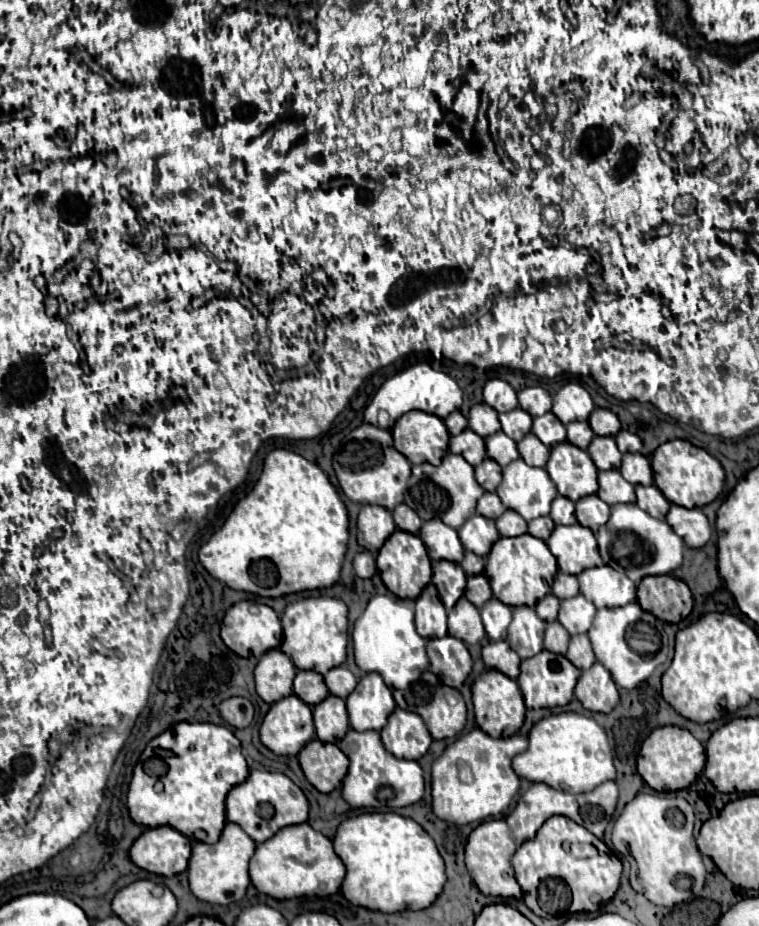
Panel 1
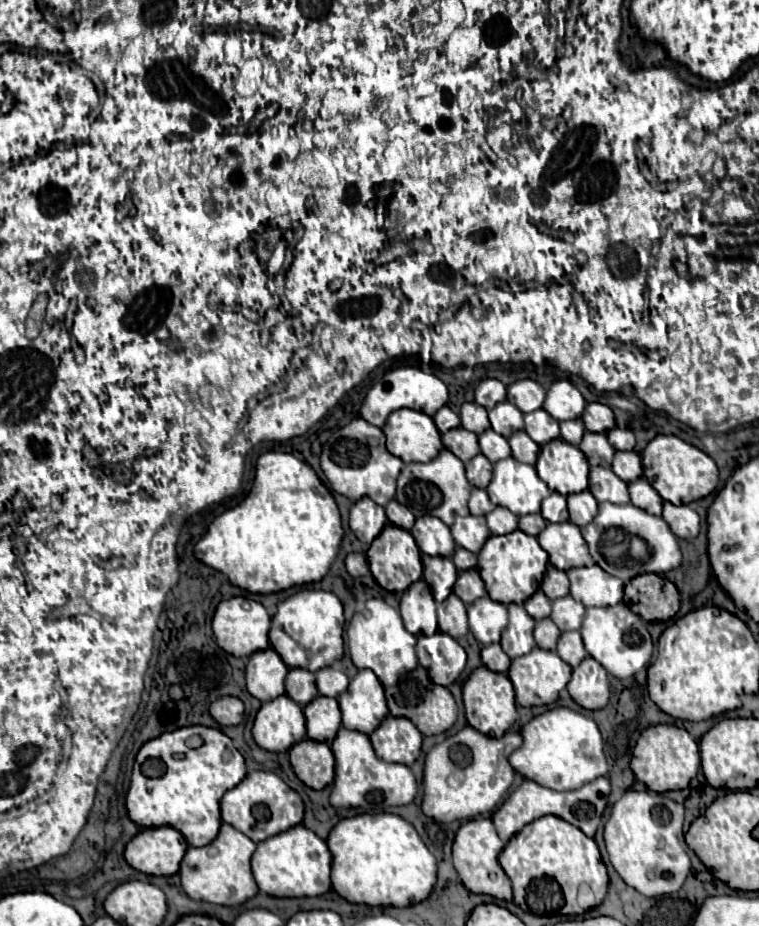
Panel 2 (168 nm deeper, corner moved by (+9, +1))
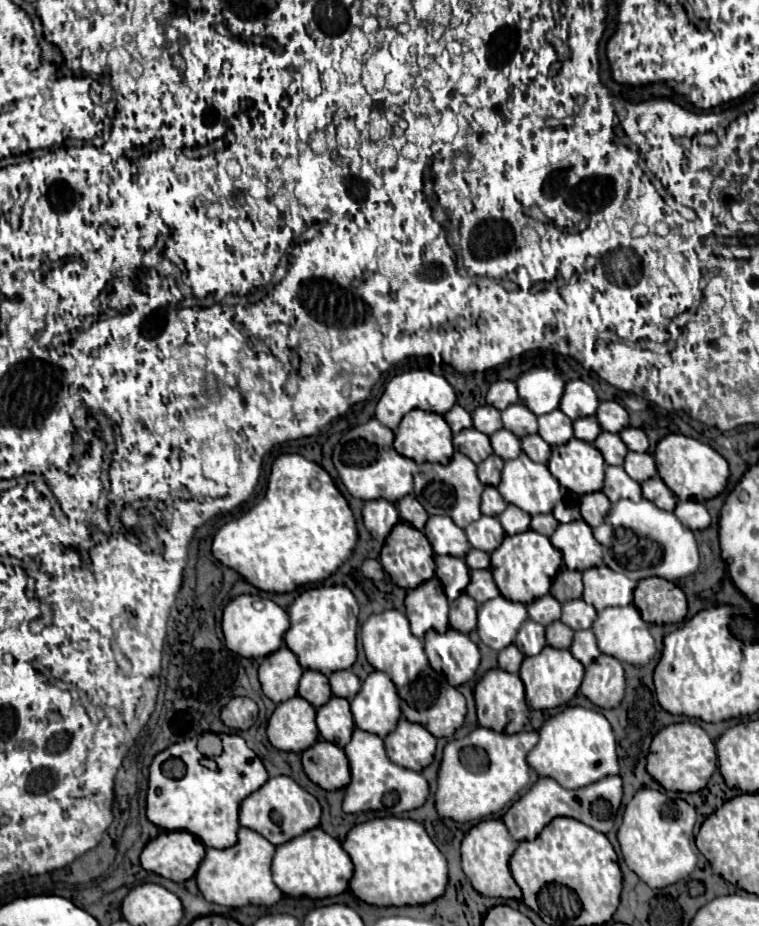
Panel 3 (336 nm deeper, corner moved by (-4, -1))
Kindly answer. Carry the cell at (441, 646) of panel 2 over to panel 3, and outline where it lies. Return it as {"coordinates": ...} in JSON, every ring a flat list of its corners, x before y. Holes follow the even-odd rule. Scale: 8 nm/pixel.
{"coordinates":[[448,629,446,633,428,631,424,637,424,649,434,670,448,679,452,687,470,681,480,665,480,649,468,639,468,635]]}

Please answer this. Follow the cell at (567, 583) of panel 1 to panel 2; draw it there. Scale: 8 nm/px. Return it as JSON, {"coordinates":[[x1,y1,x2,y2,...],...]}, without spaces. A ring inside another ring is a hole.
{"coordinates":[[549,565,547,571,545,571,545,579,543,579,543,583,541,583,541,591,543,591,551,601,569,595,569,579,567,579,567,573,555,569,553,565]]}

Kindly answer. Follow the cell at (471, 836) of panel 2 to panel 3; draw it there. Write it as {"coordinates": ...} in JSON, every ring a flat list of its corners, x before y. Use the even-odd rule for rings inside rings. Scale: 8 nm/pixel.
{"coordinates":[[488,819,488,821,480,821,478,825,474,825,468,835,462,841,462,869,466,873,466,877,470,879,472,887,486,895,486,897,502,897,502,899,522,899,522,891,516,885,508,861,512,857,512,853,516,851,518,841,508,833,504,821,500,819]]}

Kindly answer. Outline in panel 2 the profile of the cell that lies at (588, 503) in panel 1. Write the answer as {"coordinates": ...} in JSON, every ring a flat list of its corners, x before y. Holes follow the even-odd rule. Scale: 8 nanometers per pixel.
{"coordinates":[[589,491,573,493,567,497,567,509,569,509,569,521,579,527,585,527,597,515,597,499]]}

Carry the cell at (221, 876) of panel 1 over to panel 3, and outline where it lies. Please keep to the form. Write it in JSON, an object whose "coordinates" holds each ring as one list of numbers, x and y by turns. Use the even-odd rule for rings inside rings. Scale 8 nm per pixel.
{"coordinates":[[240,827,238,843,228,849,206,849,204,861,196,871,196,883,206,901,226,905,226,907,246,907,246,905,274,905,280,901,282,893,272,881,270,861,274,855,274,845,260,833]]}

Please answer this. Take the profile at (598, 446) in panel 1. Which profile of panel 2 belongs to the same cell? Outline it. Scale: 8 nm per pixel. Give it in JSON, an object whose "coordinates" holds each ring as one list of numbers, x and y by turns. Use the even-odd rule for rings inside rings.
{"coordinates":[[585,433,583,441,579,443,579,449,587,455,589,465,601,465,609,467,615,455,615,449,607,441,607,435,595,435,595,433]]}

